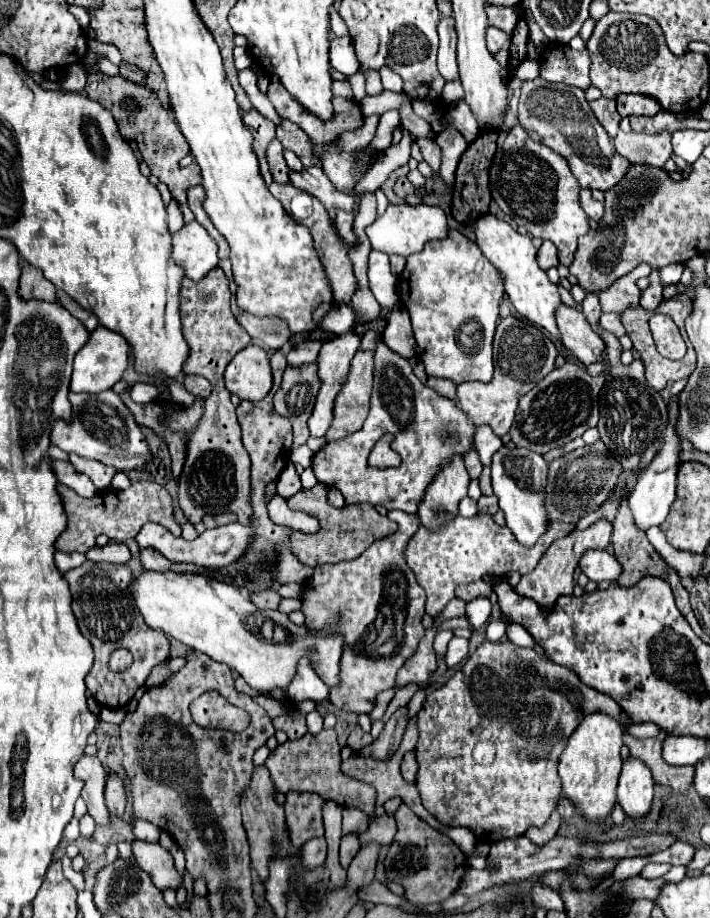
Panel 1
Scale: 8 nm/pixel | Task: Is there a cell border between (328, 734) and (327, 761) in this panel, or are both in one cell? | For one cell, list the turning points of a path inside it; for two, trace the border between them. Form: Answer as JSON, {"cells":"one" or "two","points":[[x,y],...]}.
{"cells":"one","points":[[327,748]]}

